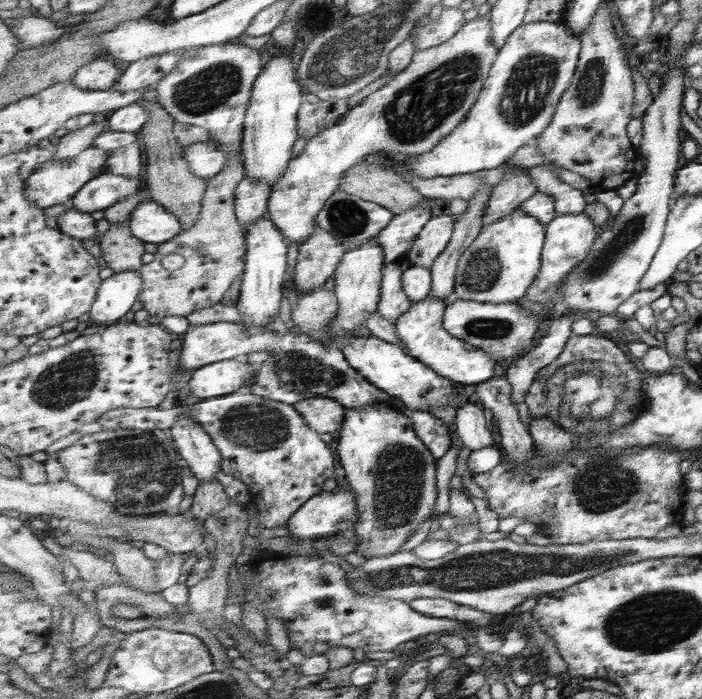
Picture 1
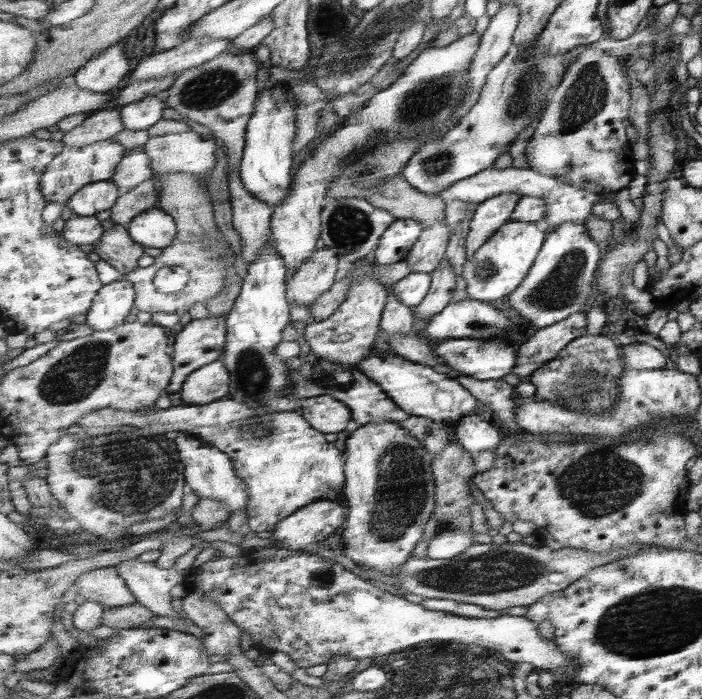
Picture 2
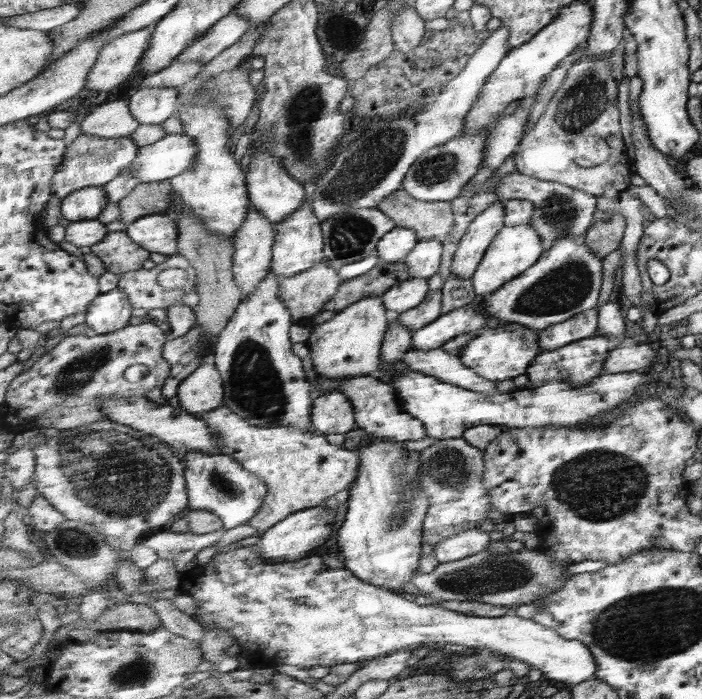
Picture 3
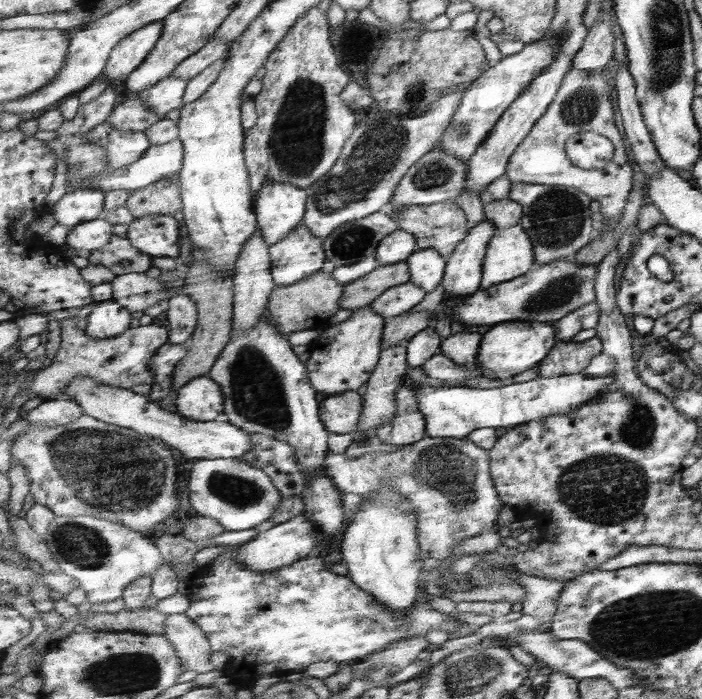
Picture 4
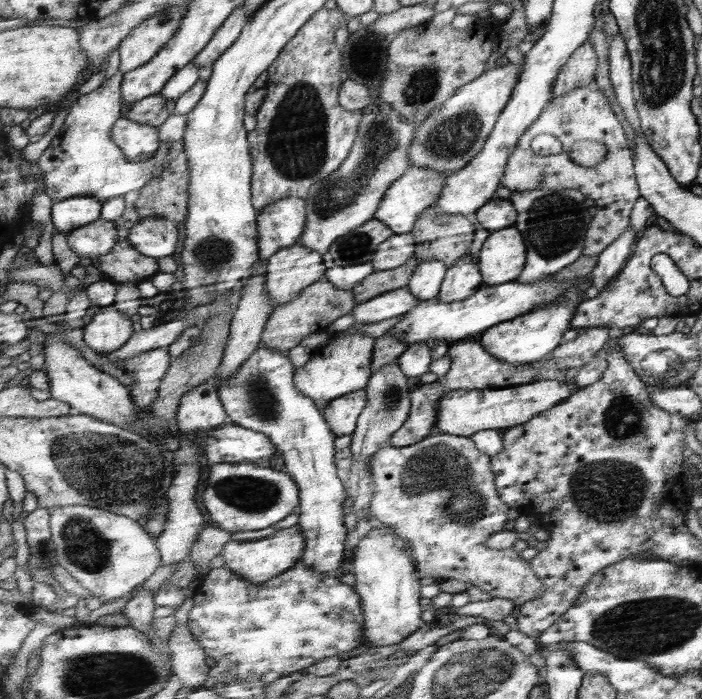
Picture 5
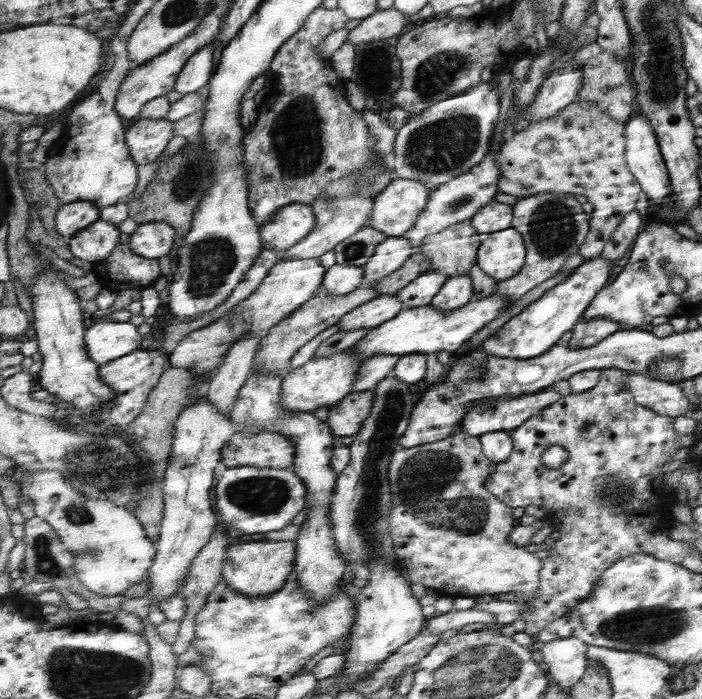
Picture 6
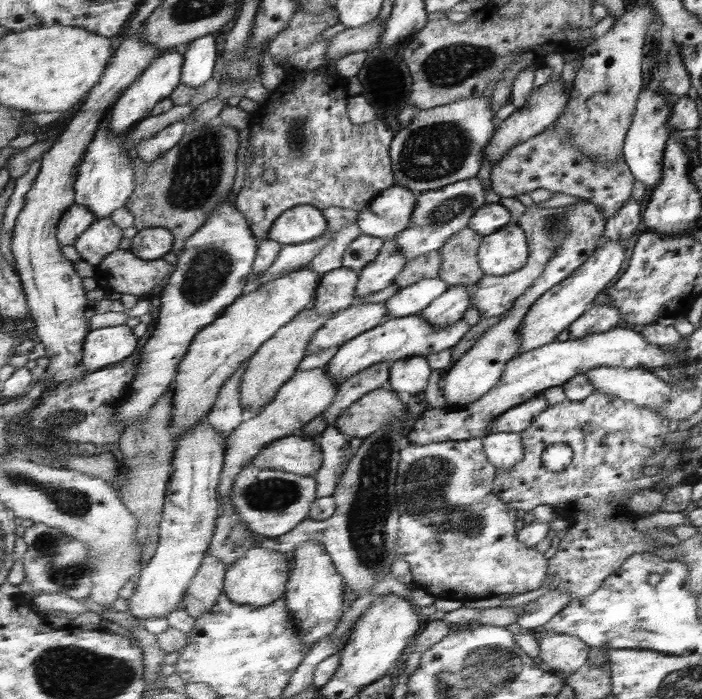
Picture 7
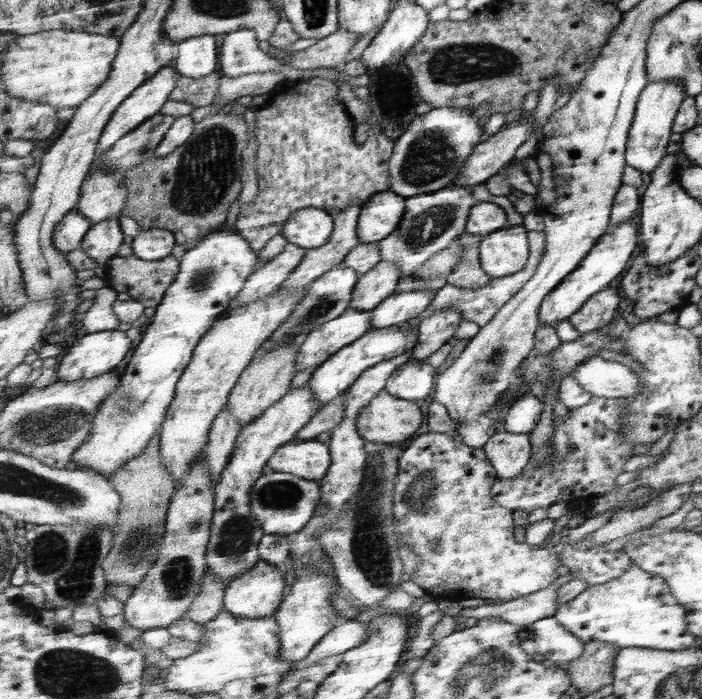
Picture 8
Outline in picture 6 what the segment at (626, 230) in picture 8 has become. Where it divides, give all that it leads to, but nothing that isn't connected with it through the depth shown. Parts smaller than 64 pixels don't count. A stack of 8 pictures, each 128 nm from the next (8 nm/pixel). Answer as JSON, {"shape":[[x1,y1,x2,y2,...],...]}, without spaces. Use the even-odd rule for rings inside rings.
{"shape":[[603,256,587,260,567,279,507,321,497,334,493,334,491,338,483,342,481,350,493,356,519,360,541,357,561,342,565,332,572,331,583,319,583,314,591,306,591,302,609,284,613,266,615,266,614,262,607,261,607,258]]}

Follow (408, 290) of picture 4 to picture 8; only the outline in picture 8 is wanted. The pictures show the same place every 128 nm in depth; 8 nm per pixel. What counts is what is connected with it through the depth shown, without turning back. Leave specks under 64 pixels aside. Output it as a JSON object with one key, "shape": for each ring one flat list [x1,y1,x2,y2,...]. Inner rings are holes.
{"shape":[[347,309,341,317,323,323,309,336,301,340,298,356,298,370,317,368,331,356,353,344,373,329,373,312]]}

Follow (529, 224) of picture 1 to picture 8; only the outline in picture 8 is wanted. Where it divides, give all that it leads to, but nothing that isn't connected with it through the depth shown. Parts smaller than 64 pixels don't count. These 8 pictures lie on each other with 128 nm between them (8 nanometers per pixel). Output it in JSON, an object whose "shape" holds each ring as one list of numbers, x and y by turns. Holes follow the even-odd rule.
{"shape":[[523,225,506,226,481,240,480,262,495,278,517,274,530,262,530,239]]}

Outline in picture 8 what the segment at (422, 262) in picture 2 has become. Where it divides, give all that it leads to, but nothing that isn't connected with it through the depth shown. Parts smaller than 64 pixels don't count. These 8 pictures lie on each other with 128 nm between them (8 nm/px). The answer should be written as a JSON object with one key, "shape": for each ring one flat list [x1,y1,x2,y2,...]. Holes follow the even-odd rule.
{"shape":[[413,290,395,293,387,297,373,312,373,329,402,326,420,317,433,304,437,290]]}

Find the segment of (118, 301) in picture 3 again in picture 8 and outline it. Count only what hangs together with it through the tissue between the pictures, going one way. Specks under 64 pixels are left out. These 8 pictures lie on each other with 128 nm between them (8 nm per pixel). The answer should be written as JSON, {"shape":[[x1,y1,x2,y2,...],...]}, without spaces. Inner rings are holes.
{"shape":[[115,329,95,334,83,333,82,336,79,336,78,340,75,340,71,348,61,355,55,376,59,381,77,382,109,374,114,372,113,370,127,358,131,348,133,348,133,342,125,331]]}

